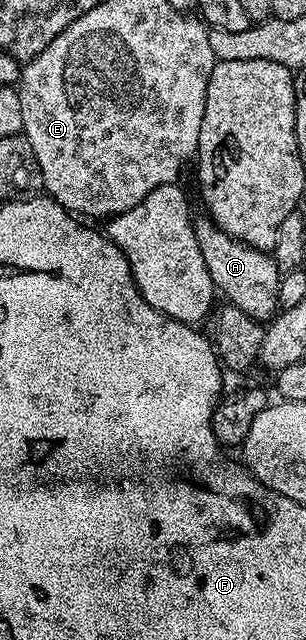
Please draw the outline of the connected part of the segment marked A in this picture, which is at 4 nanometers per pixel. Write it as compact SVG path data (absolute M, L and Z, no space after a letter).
M208 217L194 218L193 228L195 241L199 241L199 249L203 253L203 261L207 261L207 273L211 273L214 288L220 294L222 291L232 306L243 309L247 317L262 321L272 320L281 307L279 285L283 274L272 254L231 237Z

